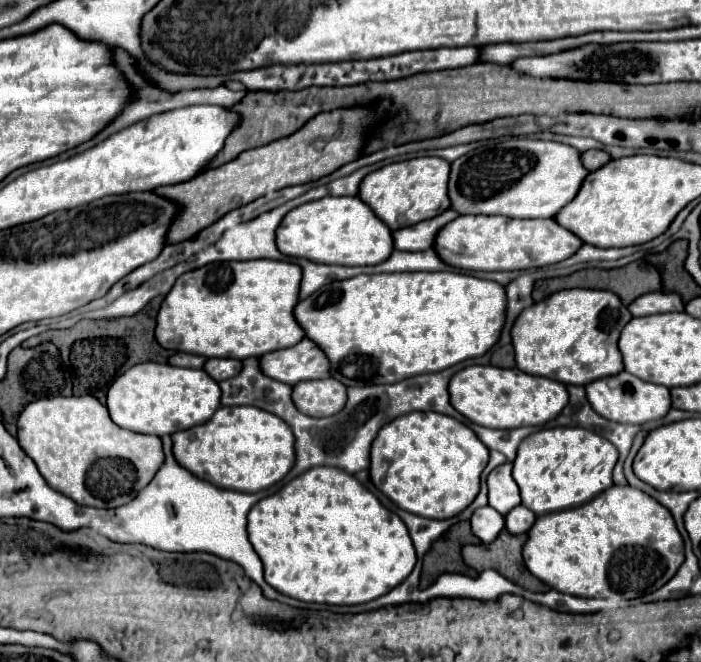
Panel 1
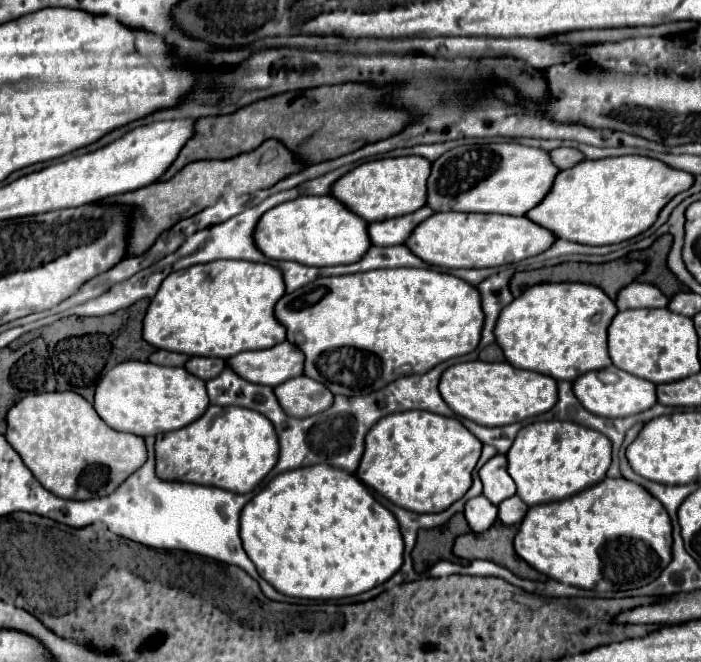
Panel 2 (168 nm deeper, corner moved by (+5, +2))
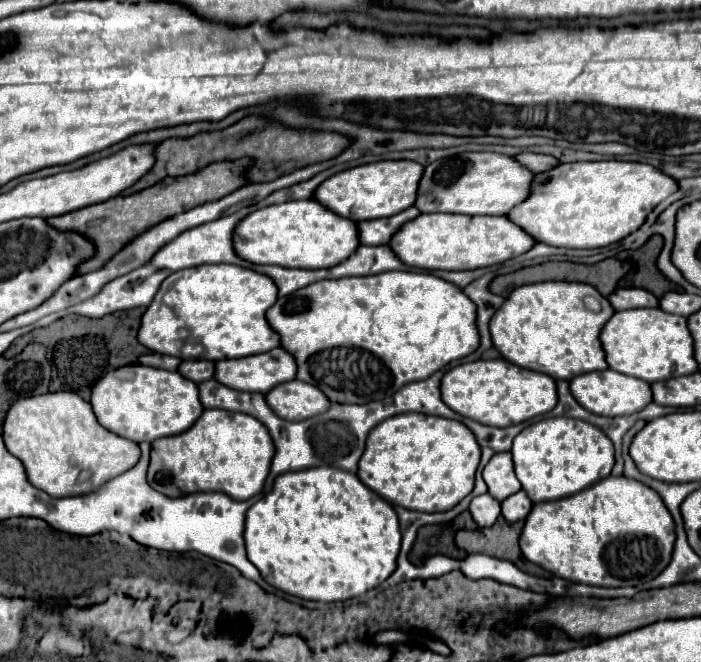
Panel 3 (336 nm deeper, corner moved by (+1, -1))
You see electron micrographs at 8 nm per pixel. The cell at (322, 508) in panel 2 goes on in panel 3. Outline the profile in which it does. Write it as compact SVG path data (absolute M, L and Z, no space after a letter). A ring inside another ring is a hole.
M332 466L280 474L272 492L248 508L244 528L248 560L260 570L262 578L290 596L318 602L356 598L380 586L396 570L400 538L400 524L392 504L366 488L356 474Z

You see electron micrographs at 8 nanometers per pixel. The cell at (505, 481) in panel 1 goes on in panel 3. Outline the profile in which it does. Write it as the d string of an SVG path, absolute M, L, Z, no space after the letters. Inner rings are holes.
M510 452L494 454L492 460L486 464L482 476L484 476L484 482L488 484L488 492L498 502L516 494L522 488L518 484L516 474L514 474L514 464L512 464L512 454Z

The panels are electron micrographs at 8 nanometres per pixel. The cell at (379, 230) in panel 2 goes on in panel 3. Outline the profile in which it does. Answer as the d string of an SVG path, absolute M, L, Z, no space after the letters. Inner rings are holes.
M416 206L392 216L392 218L380 218L380 220L366 220L366 222L358 222L358 232L360 232L360 240L366 246L380 246L380 244L388 244L392 240L392 236L410 220L414 220L416 216L420 216L420 210Z

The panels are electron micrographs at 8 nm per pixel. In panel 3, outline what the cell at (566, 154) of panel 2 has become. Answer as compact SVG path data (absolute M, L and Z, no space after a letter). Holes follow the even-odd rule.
M518 154L516 156L520 160L520 164L524 164L526 168L530 168L532 172L546 172L546 170L552 170L556 168L560 162L554 158L554 156L546 156L546 154Z

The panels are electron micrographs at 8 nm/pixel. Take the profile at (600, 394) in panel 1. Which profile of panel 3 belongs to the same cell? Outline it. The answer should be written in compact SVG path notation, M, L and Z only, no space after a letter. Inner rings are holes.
M610 368L604 372L588 372L588 374L576 376L570 382L570 390L580 406L600 416L628 416L628 414L640 412L652 402L652 388L648 382L620 374Z

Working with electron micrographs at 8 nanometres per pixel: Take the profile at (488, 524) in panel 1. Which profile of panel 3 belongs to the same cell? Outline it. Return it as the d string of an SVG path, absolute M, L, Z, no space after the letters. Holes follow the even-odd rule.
M490 494L476 496L470 502L470 514L480 528L488 528L500 516L500 502L496 498L492 498Z

